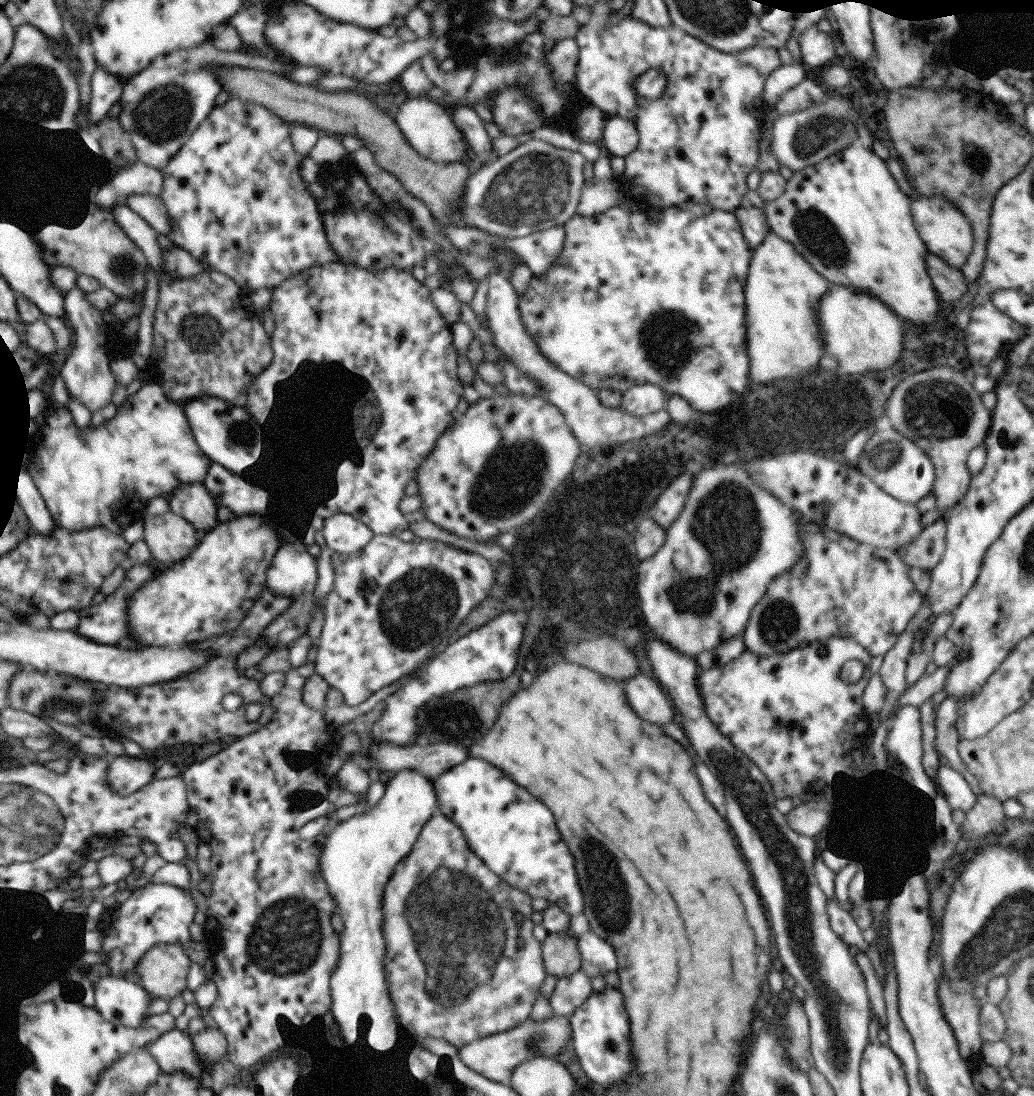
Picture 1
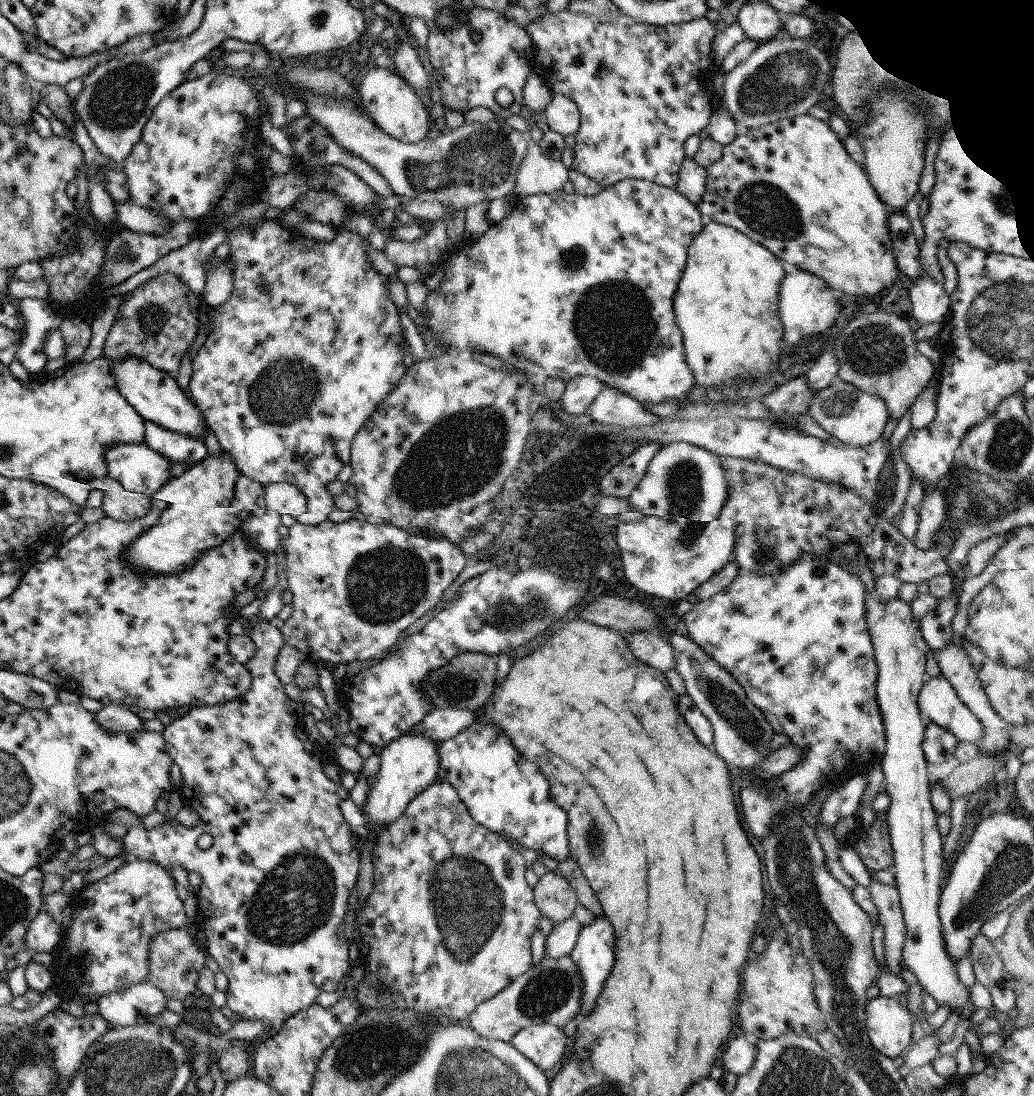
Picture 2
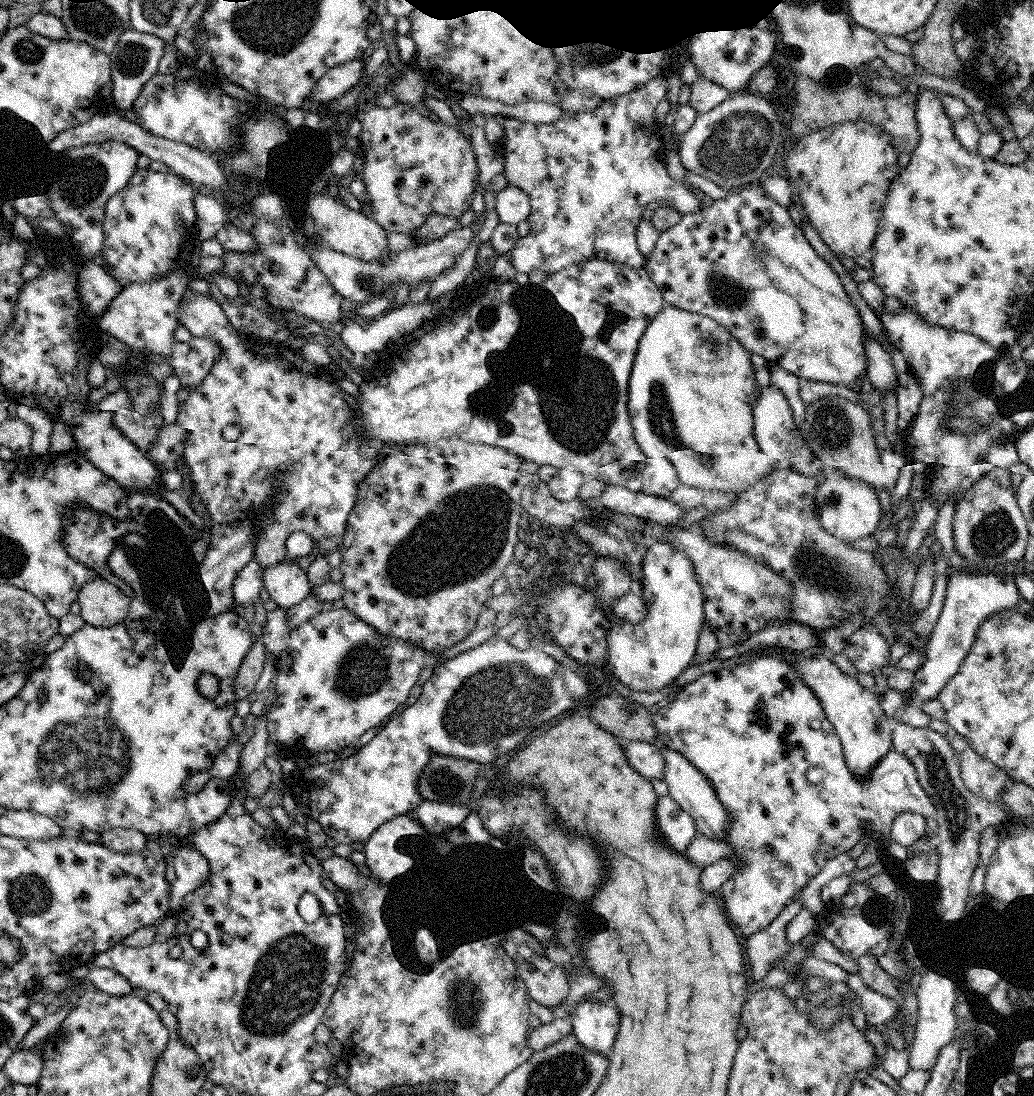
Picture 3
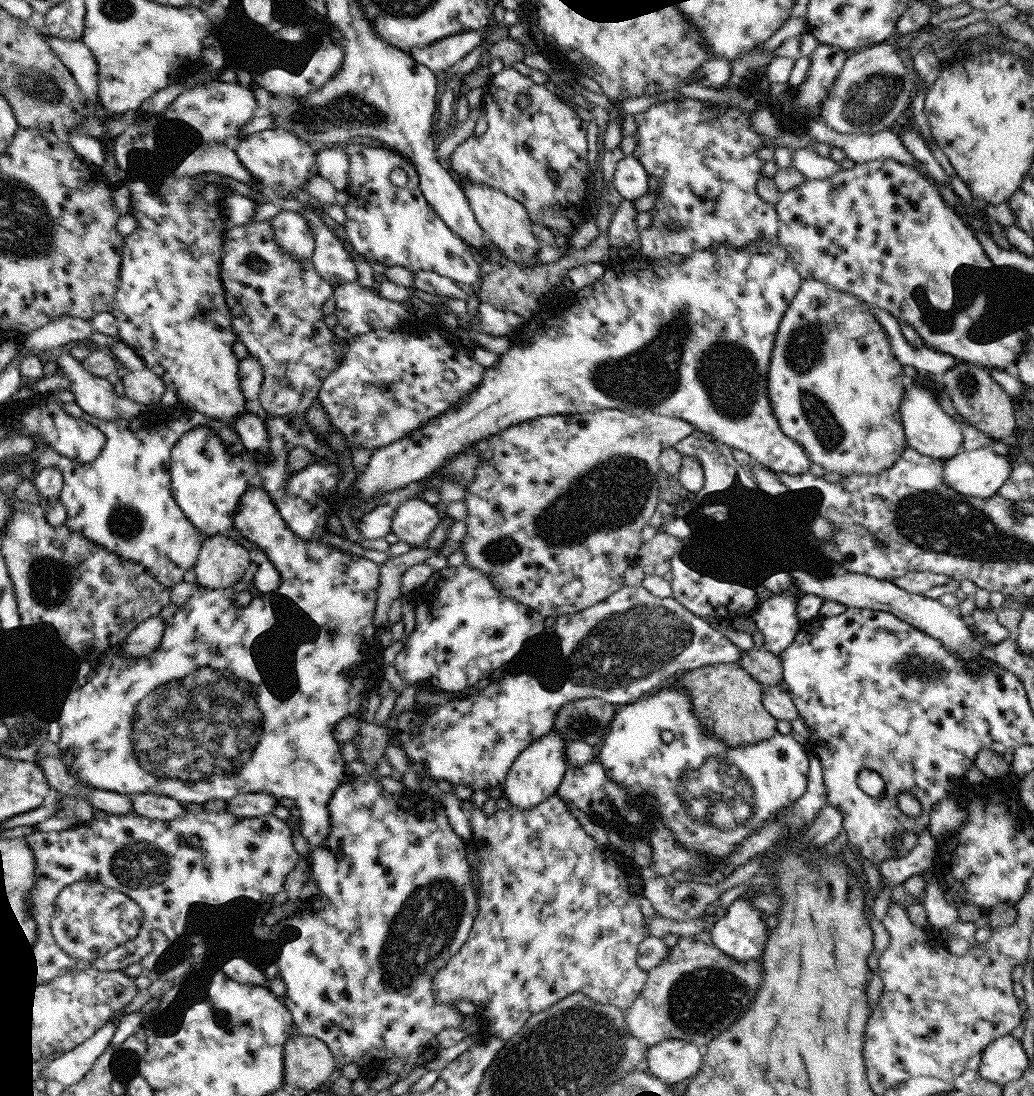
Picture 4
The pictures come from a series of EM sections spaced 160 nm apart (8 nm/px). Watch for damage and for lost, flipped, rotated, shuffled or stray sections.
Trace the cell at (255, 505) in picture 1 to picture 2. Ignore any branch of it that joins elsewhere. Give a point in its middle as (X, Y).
(179, 449)

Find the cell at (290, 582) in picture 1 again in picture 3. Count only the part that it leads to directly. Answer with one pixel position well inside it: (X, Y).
(249, 583)

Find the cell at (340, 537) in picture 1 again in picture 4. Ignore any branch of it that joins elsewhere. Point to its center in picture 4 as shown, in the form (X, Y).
(415, 518)

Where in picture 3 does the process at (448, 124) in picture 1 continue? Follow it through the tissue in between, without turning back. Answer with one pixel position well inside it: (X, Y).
(349, 233)

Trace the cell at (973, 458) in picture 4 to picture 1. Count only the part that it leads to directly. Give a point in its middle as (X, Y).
(896, 463)

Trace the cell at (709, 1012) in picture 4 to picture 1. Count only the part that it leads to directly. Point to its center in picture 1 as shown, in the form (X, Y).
(495, 1056)

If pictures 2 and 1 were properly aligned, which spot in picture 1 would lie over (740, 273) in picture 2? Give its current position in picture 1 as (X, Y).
(801, 304)

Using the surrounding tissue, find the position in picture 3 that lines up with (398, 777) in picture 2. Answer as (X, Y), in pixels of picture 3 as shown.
(373, 871)

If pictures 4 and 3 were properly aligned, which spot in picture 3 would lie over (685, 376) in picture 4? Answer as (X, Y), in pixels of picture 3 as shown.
(533, 400)

